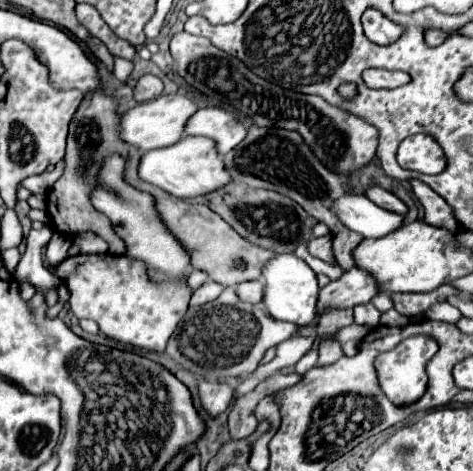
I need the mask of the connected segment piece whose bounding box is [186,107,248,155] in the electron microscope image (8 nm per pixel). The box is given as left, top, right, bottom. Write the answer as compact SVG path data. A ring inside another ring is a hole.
M220 107L198 109L198 113L194 113L186 125L186 135L202 135L218 141L218 151L222 155L244 141L246 133L248 129L234 115Z

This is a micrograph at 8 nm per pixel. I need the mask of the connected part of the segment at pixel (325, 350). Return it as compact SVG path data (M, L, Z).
M324 341L322 343L322 349L320 349L320 359L316 363L316 367L326 367L326 365L332 365L336 363L340 357L342 357L342 347L338 343L332 343L332 341Z

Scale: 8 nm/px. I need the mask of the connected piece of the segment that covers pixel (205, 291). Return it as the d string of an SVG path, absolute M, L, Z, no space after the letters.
M206 281L202 287L198 287L194 293L192 293L192 299L190 299L190 305L204 305L206 301L214 301L220 293L224 291L224 287L216 281Z

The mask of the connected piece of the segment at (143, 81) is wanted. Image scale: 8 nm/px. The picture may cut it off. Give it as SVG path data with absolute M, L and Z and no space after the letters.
M144 75L134 87L134 101L144 103L162 95L162 81L154 75Z

